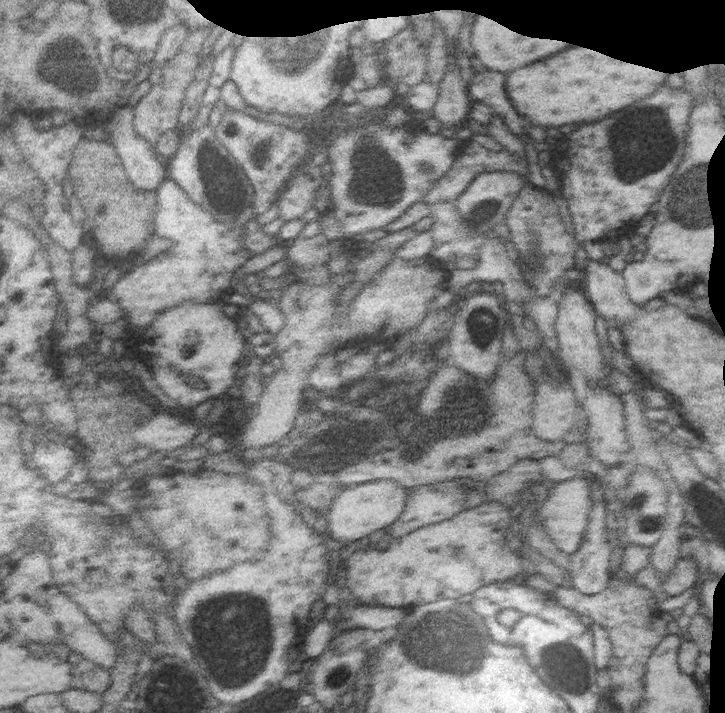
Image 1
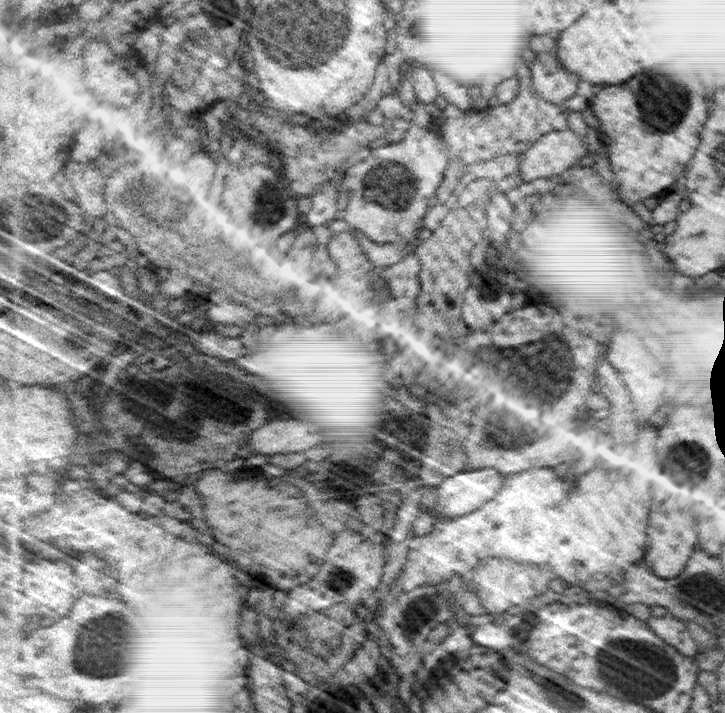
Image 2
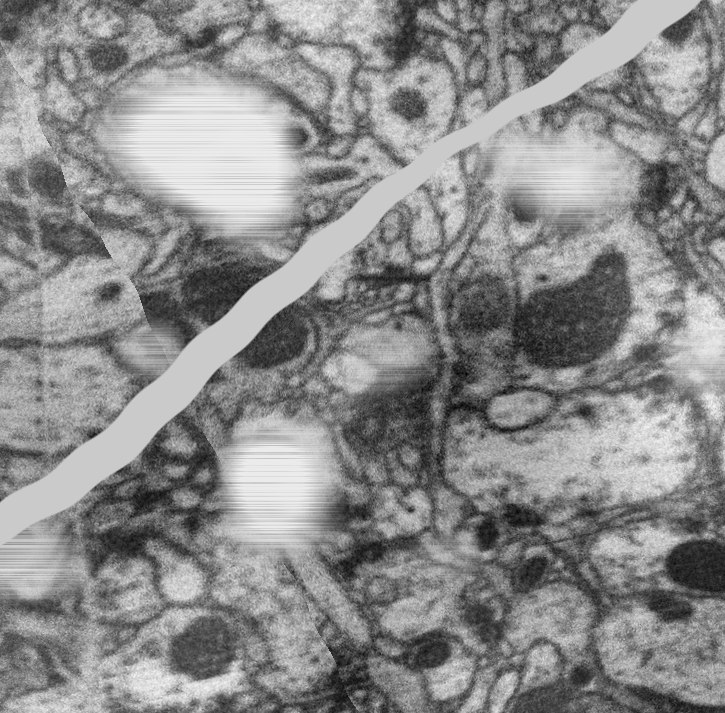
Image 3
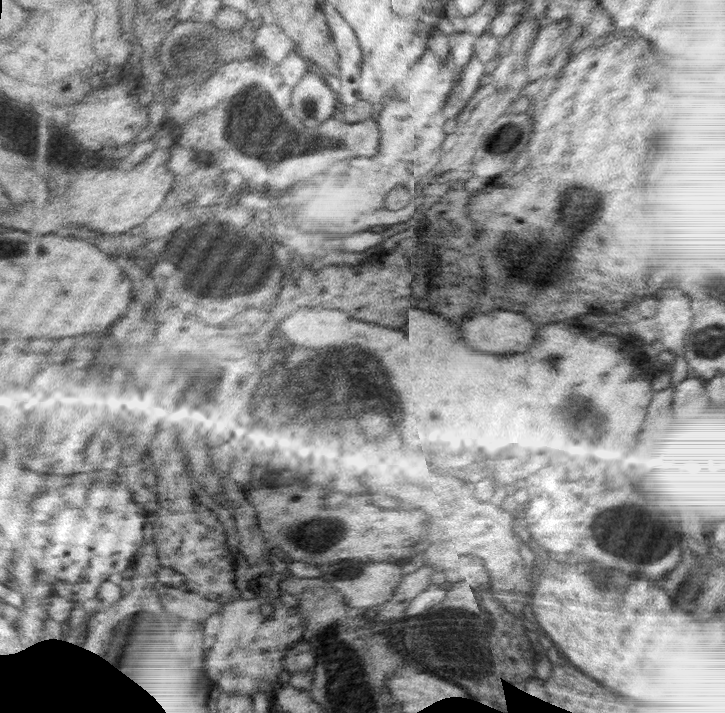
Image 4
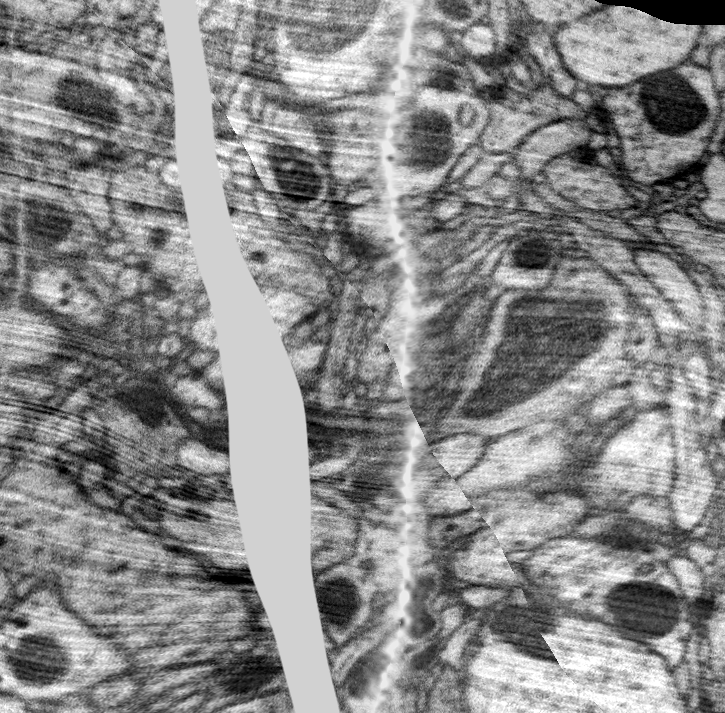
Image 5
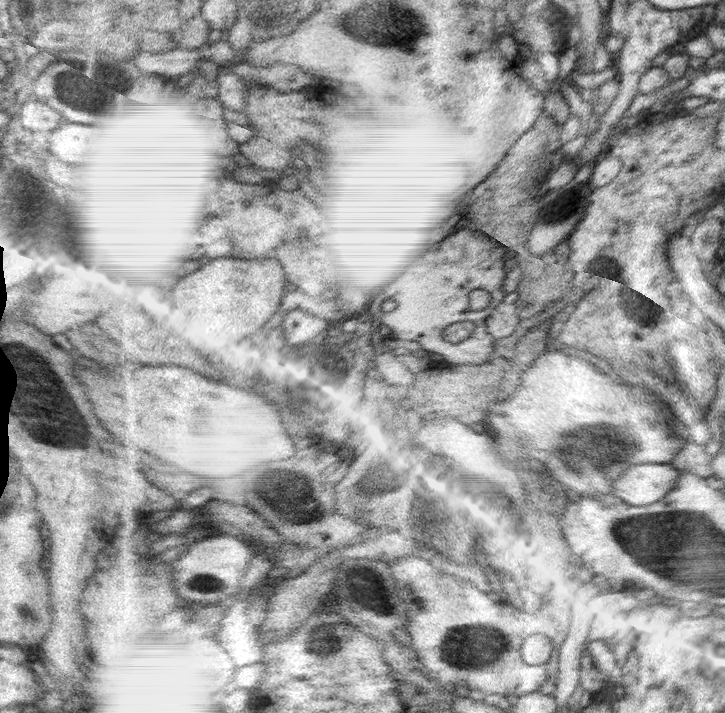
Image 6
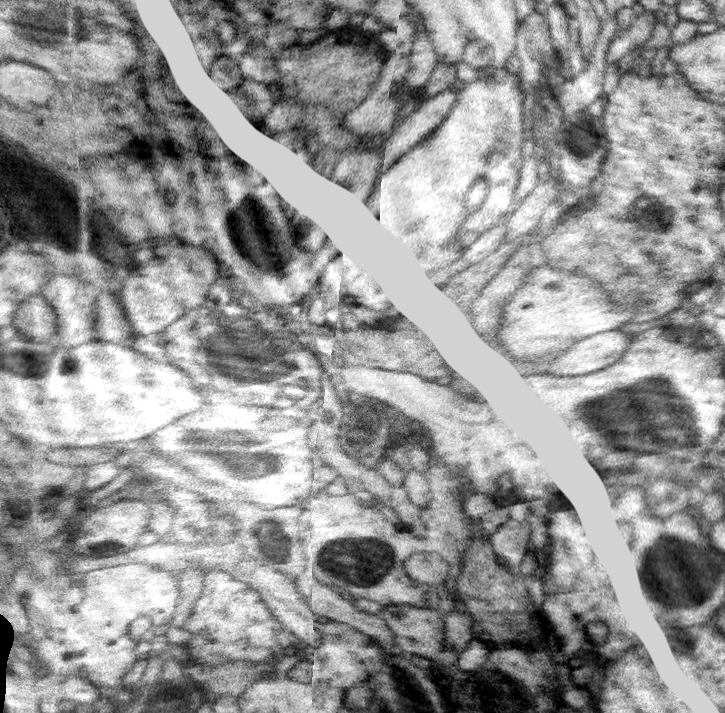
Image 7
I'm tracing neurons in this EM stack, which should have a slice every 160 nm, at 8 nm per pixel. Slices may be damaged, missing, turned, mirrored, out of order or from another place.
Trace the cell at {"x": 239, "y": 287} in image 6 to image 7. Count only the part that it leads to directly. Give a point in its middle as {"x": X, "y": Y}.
{"x": 162, "y": 292}

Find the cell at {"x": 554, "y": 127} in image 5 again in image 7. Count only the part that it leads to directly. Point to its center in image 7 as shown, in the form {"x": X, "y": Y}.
{"x": 723, "y": 66}

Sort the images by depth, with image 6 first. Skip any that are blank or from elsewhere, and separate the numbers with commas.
6, 7, 4, 3, 2, 5, 1

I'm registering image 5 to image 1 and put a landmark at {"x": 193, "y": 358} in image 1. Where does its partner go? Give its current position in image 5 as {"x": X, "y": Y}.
{"x": 210, "y": 391}

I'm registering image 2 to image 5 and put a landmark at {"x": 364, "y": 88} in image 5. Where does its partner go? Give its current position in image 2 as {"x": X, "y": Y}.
{"x": 339, "y": 99}

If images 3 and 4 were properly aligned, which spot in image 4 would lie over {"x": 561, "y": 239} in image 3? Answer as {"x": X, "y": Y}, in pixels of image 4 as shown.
{"x": 532, "y": 185}

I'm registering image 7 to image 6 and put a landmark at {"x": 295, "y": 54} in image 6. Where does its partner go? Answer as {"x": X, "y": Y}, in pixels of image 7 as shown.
{"x": 309, "y": 6}

